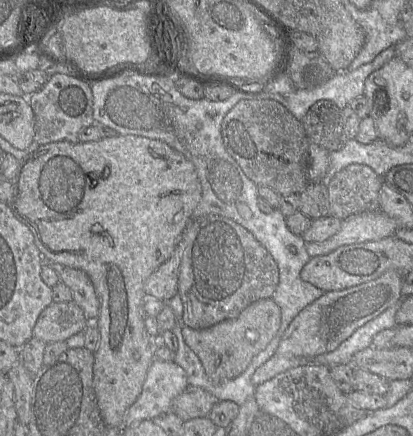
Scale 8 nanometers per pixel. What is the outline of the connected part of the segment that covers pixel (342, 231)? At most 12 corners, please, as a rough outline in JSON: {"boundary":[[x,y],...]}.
{"boundary":[[380,211],[341,221],[322,242],[306,243],[310,257],[345,245],[394,235],[397,222]]}

